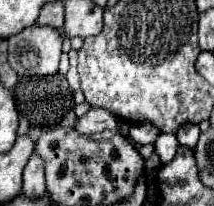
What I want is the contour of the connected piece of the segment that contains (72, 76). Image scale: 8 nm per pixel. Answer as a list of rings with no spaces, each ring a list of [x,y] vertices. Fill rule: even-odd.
[[[70,50],[68,53],[70,66],[66,74],[68,84],[74,88],[74,90],[80,90],[80,78],[78,78],[78,72],[76,72],[76,52]]]

